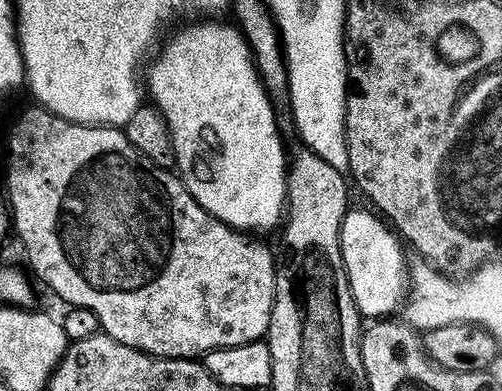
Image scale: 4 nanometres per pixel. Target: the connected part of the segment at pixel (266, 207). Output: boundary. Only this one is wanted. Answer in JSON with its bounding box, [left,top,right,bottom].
[147,18,287,234]

